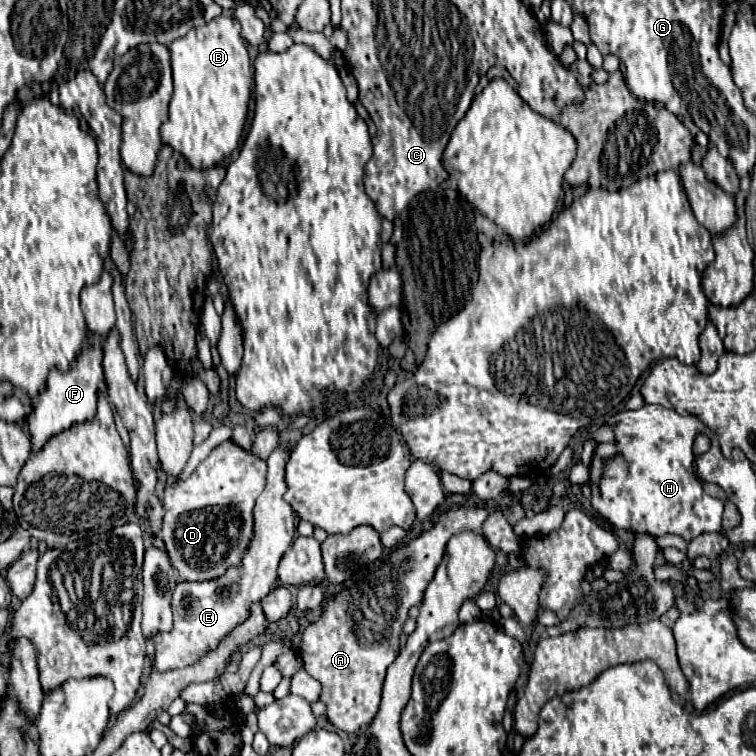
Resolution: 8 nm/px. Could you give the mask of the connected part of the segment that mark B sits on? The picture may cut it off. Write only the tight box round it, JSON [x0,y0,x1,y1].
[160,16,254,170]

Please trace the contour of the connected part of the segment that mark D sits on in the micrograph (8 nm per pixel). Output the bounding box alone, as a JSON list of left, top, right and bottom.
[160,440,266,582]

